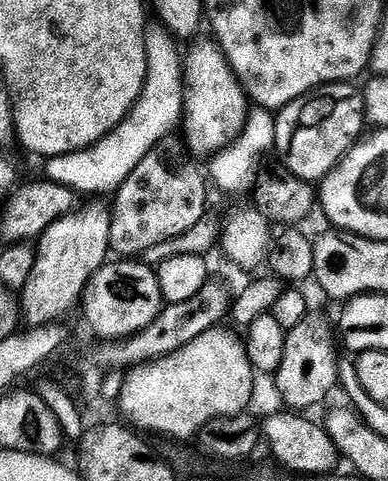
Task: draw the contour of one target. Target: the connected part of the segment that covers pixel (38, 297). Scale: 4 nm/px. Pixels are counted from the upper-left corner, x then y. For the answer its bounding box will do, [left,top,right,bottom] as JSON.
[20,213,110,326]

